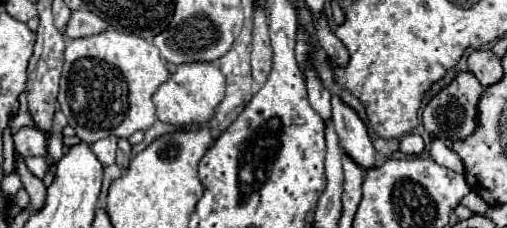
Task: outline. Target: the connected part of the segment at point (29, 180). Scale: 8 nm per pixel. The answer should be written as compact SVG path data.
M18 162L18 164L16 164L16 172L18 172L20 180L22 180L24 190L30 194L30 206L32 206L32 210L34 210L34 212L40 210L42 204L44 204L44 198L46 198L46 186L44 186L44 182L42 182L40 178L36 178L36 176L24 166L24 162Z

